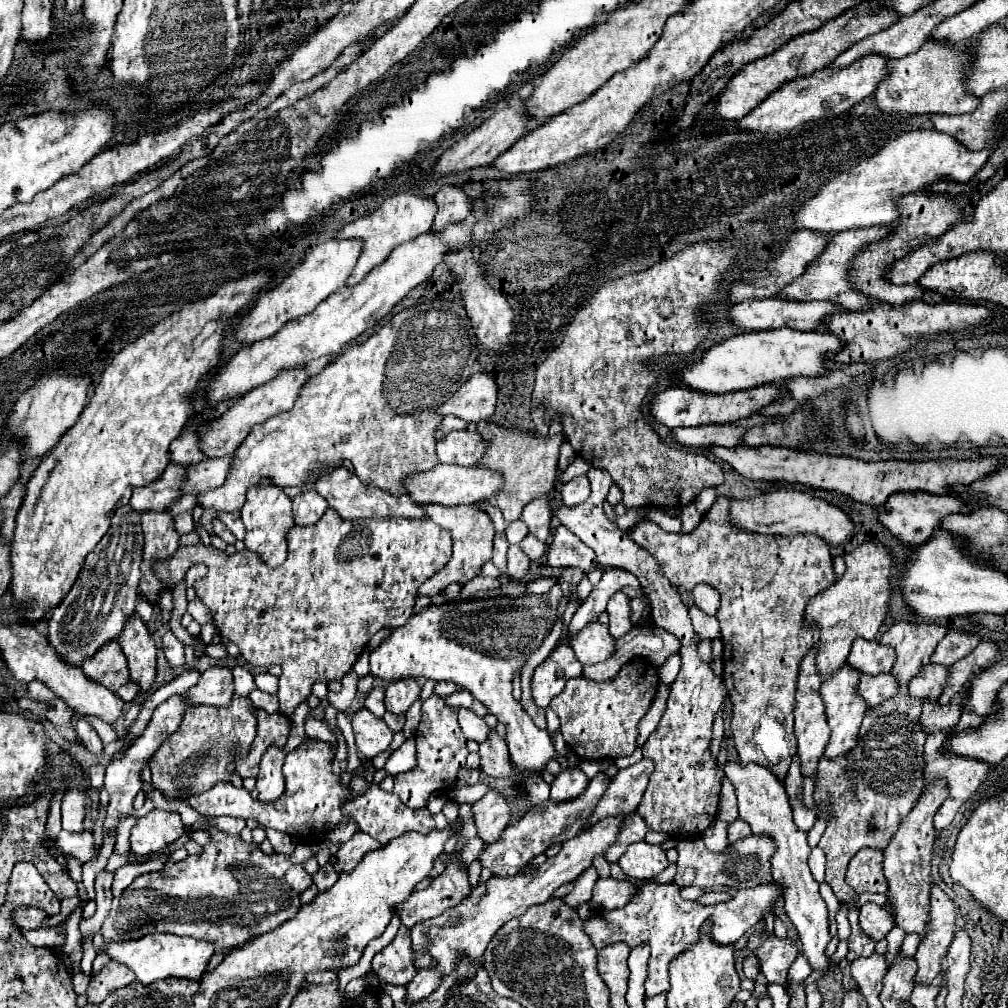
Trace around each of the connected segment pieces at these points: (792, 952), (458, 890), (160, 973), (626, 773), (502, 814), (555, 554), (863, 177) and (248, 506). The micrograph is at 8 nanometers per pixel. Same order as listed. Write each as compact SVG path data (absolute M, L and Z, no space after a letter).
M755 930L749 936L749 942L743 954L757 956L759 972L763 972L769 984L787 986L787 972L789 972L789 966L795 962L799 950L791 942L791 938L777 938L775 934L765 936L763 930Z
M453 860L451 864L447 864L445 872L439 878L435 878L435 882L427 890L415 890L413 896L409 896L409 900L393 908L393 914L399 916L405 928L413 928L413 924L435 918L443 914L447 908L453 908L463 898L467 898L467 872L459 870L459 864L461 860Z
M153 932L139 940L129 942L111 942L105 944L105 954L111 956L115 962L123 962L129 970L137 974L137 980L141 984L151 984L163 978L189 978L199 980L209 966L209 960L213 956L213 944L207 940L197 940L191 936L177 936L177 934L161 934Z
M641 760L635 766L619 770L605 790L605 796L601 796L601 800L597 802L597 808L593 808L593 812L587 816L585 824L595 826L603 818L635 812L637 804L641 802L641 794L647 788L651 772L653 762L649 760Z
M489 790L481 800L473 804L473 820L477 828L477 838L485 844L493 844L497 836L507 828L509 822L509 804L503 796Z
M559 526L555 530L553 542L547 550L547 562L549 568L561 568L561 566L579 566L583 572L591 572L597 568L595 552L585 546L579 538L575 538L565 526Z
M937 130L905 132L893 138L891 144L883 144L875 152L875 156L869 156L855 168L827 180L811 198L803 202L799 210L793 212L793 228L805 228L823 236L833 236L851 228L869 228L881 224L889 226L897 220L895 202L901 196L923 190L939 178L969 182L989 156L989 148L983 148L981 152L971 152L955 138Z
M265 482L265 484L251 488L247 492L245 506L241 508L241 518L243 518L243 524L247 528L247 534L245 534L247 550L259 554L261 560L265 560L265 564L269 564L269 568L281 566L285 562L285 556L287 556L285 534L289 528L293 528L291 498L287 498L281 488Z

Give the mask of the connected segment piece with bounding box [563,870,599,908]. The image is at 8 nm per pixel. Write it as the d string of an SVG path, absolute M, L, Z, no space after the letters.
M587 870L585 874L581 874L581 876L577 878L577 882L575 882L573 892L571 892L569 896L565 896L563 902L569 904L571 908L579 908L581 904L589 902L589 900L591 900L591 890L593 890L597 878L599 878L599 876L597 876L595 870Z

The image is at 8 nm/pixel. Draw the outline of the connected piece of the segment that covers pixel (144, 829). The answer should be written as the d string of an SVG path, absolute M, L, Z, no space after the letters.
M153 810L145 818L139 818L131 830L129 846L133 854L155 854L165 844L177 840L183 834L181 816L167 810Z

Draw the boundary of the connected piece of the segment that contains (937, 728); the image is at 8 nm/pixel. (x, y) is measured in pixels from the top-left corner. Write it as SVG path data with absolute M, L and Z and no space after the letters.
M929 700L923 702L923 714L921 714L921 730L925 734L935 732L947 732L949 728L957 726L957 720L961 716L961 704L931 704Z

